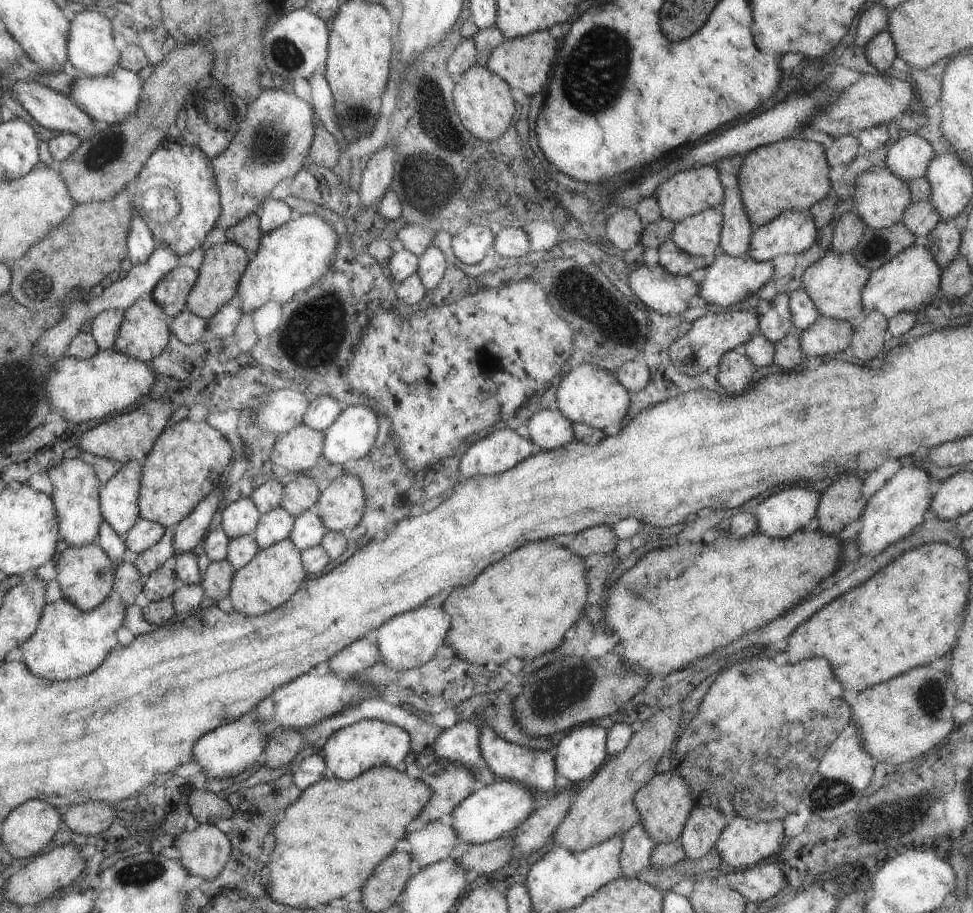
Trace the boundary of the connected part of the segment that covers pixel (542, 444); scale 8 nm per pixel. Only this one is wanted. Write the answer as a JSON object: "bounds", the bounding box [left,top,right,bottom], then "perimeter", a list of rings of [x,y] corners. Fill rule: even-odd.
{"bounds":[522,407,573,451],"perimeter":[[[555,407],[539,410],[527,418],[522,427],[536,448],[543,451],[553,450],[567,444],[573,438],[573,426]]]}

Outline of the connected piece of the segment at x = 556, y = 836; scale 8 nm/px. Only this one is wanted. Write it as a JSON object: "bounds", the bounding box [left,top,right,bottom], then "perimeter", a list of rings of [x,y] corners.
{"bounds":[551,707,681,852],"perimeter":[[[669,707],[659,709],[643,721],[640,728],[635,729],[633,732],[627,746],[619,754],[607,757],[591,780],[580,783],[577,794],[573,797],[567,813],[559,822],[557,828],[553,830],[551,838],[553,837],[554,844],[573,852],[581,852],[590,846],[599,844],[601,841],[609,840],[612,836],[621,836],[637,823],[639,814],[635,812],[633,796],[655,774],[653,767],[657,764],[659,758],[670,754],[670,748],[673,746],[675,738],[677,738],[677,732],[680,732],[679,724],[681,724],[681,709],[677,708],[673,712]]]}

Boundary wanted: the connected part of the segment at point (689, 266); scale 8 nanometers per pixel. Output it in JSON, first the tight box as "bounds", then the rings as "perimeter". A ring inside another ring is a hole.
{"bounds":[656,239,710,276],"perimeter":[[[667,239],[656,249],[659,254],[658,265],[672,275],[688,276],[693,270],[707,266],[710,261],[708,258],[691,256],[679,250],[671,239]]]}

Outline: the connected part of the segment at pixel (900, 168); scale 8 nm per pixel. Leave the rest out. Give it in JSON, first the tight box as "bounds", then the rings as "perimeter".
{"bounds":[882,134,934,183],"perimeter":[[[907,134],[907,136],[900,136],[889,146],[882,167],[907,183],[924,176],[927,164],[934,156],[929,142],[925,142],[919,136]]]}

